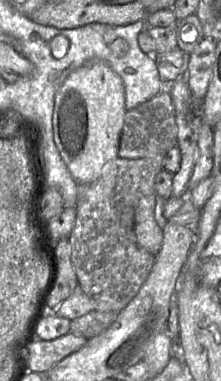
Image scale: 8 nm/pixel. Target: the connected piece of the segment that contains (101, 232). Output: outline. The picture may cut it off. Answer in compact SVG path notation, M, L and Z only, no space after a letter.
M163 154L139 159L117 157L103 167L102 174L96 181L78 184L74 227L68 238L56 243L54 259L57 280L47 302L49 311L58 308L78 285L96 303L96 310L103 312L121 312L138 294L153 268L155 255L137 243L134 231L135 208L143 197L156 194L155 179L163 170L163 158Z

